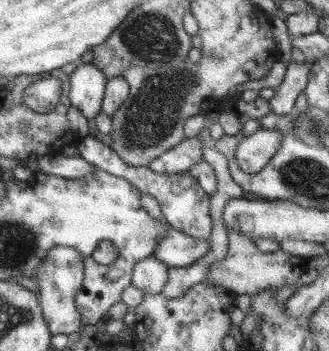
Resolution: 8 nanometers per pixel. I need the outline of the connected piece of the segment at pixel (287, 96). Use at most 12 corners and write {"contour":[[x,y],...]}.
{"contour":[[291,61],[268,100],[276,115],[294,113],[310,82],[311,65]]}

